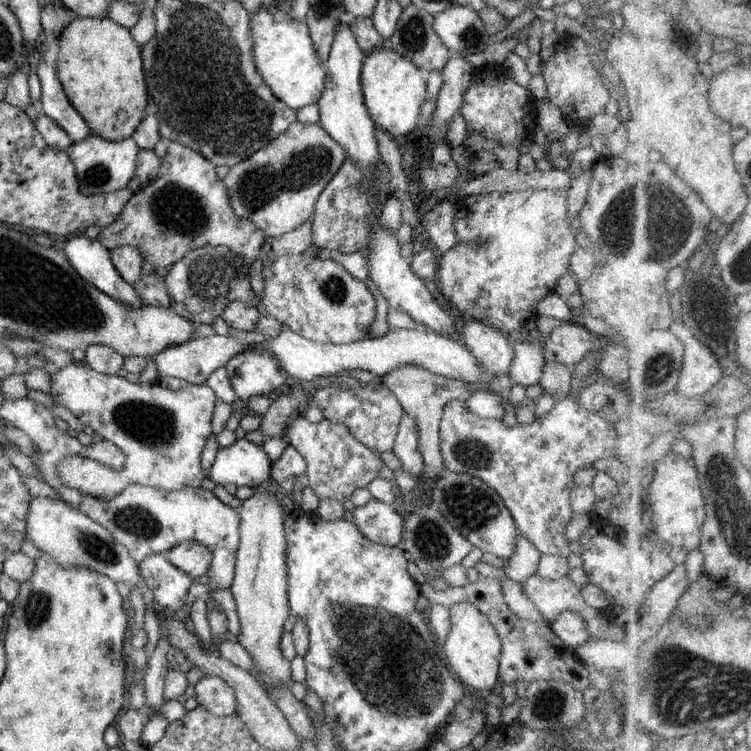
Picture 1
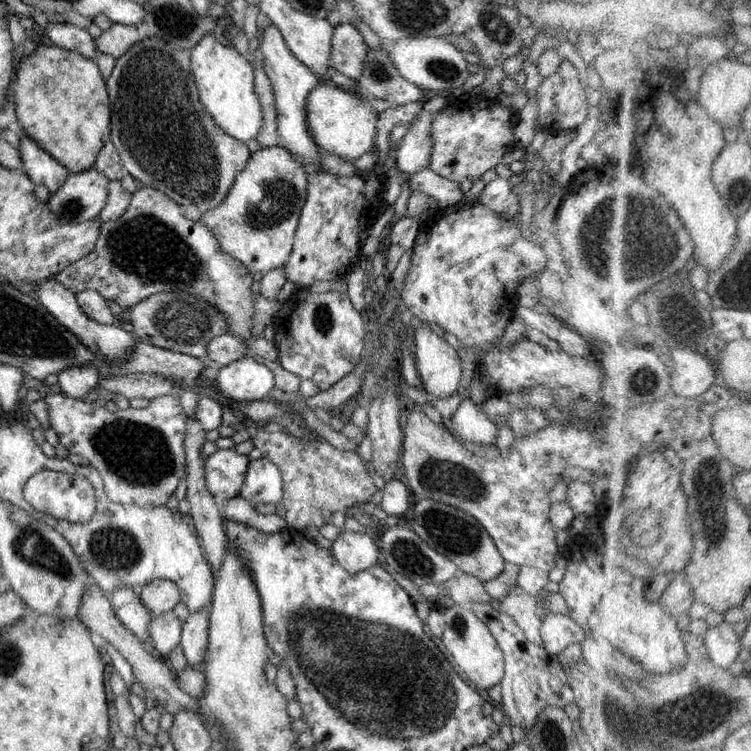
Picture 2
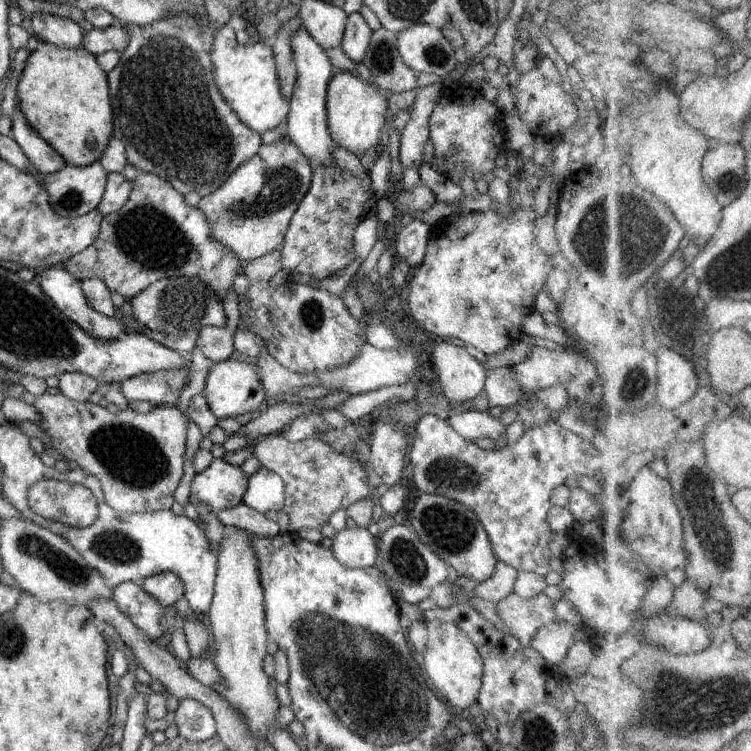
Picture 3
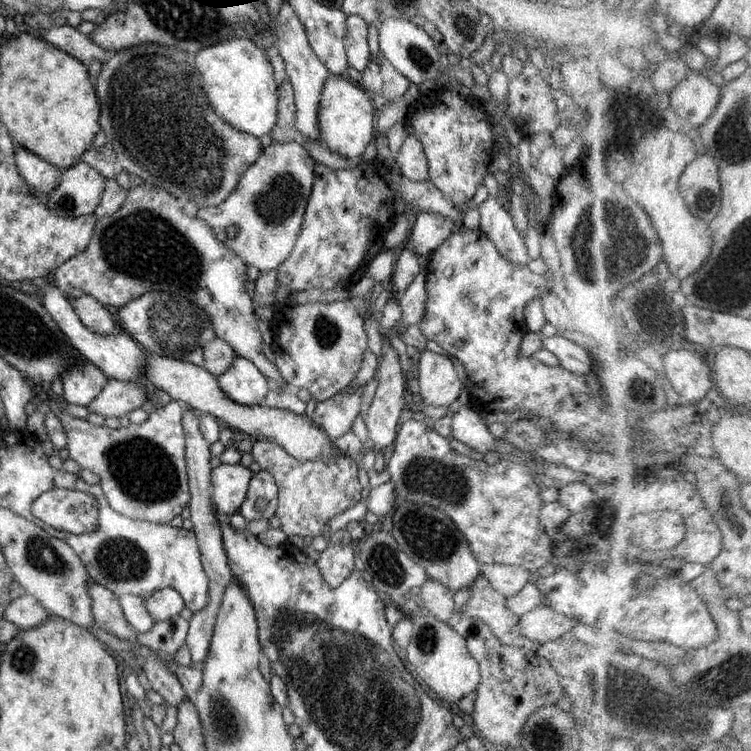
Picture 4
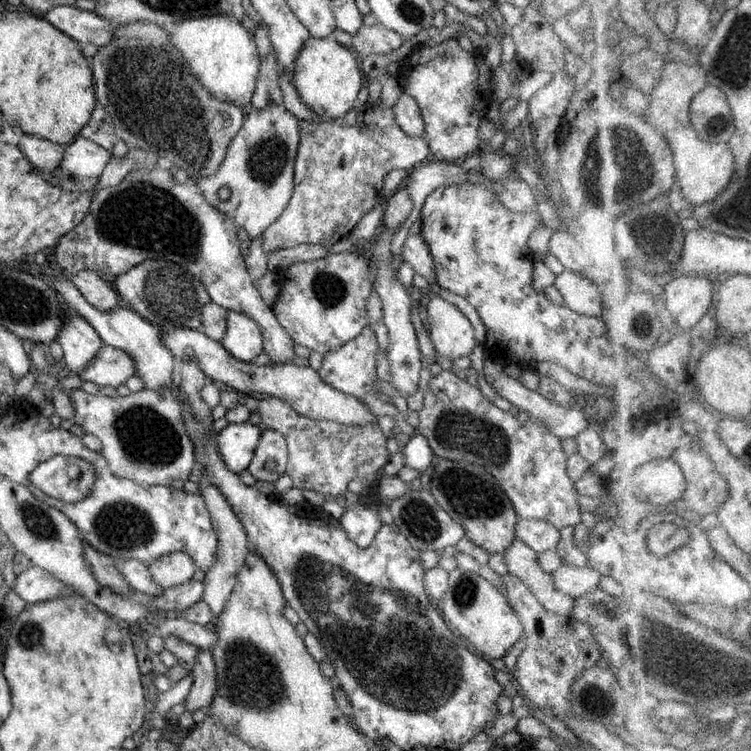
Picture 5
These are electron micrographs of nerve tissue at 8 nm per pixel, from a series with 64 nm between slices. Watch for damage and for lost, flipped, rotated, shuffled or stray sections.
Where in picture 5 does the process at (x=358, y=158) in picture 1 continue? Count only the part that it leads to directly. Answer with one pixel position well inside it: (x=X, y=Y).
(x=287, y=36)

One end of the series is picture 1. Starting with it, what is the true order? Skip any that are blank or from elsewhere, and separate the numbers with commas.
1, 3, 2, 4, 5

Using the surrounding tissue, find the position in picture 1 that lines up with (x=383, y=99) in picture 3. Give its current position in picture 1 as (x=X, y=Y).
(x=414, y=79)

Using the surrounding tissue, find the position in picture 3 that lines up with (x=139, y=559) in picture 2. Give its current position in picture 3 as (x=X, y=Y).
(x=138, y=558)

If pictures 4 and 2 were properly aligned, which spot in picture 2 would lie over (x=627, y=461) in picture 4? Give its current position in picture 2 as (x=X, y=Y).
(x=622, y=451)

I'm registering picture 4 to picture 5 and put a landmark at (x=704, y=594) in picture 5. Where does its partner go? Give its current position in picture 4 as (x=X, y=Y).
(x=678, y=639)

